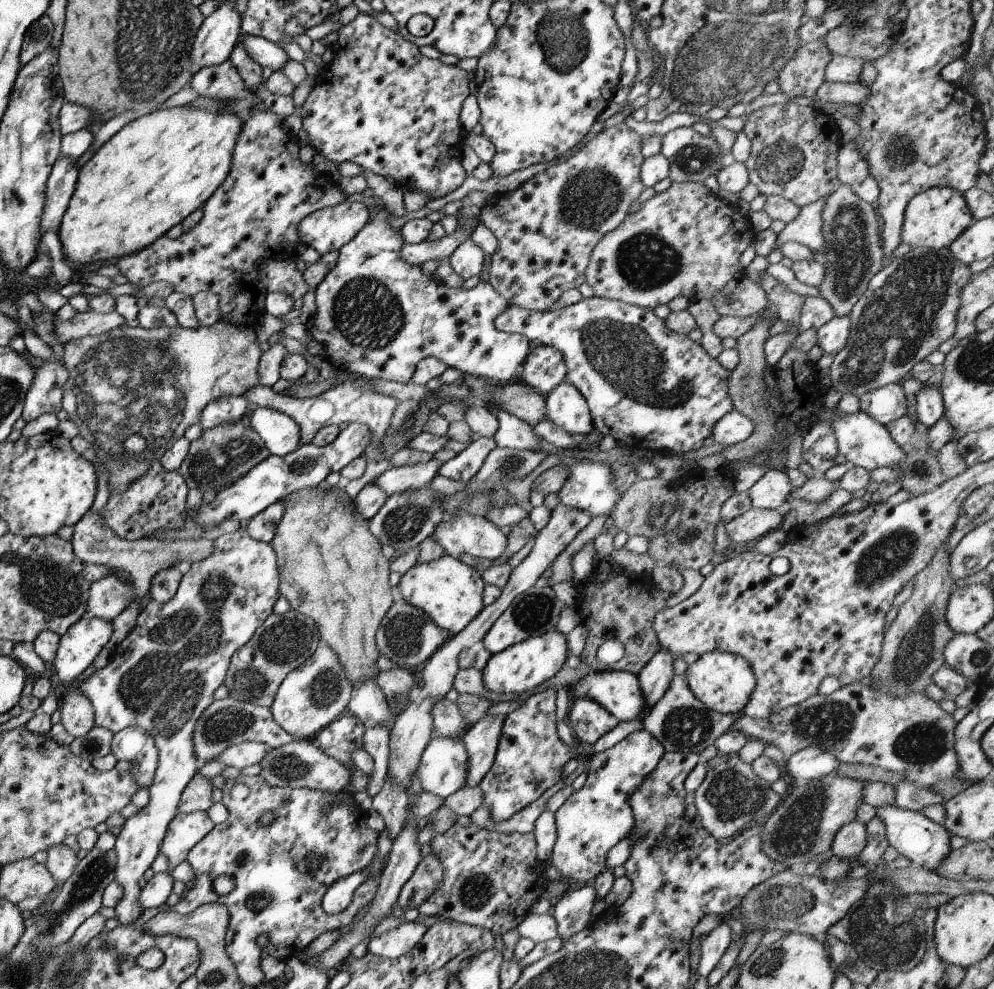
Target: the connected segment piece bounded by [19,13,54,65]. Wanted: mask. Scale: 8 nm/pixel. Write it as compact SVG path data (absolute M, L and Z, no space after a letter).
M45 13L41 18L37 18L35 22L31 22L27 27L25 36L23 36L23 42L21 42L19 50L20 64L27 64L35 56L39 56L49 46L53 34L53 24L45 16Z

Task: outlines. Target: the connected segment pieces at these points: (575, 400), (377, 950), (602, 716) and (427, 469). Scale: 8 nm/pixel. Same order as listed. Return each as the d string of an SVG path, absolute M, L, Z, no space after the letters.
M566 380L544 395L544 404L547 419L561 430L569 434L588 434L594 429L583 396Z
M402 921L389 932L366 940L366 950L378 957L396 959L411 950L425 932L426 927L419 921Z
M575 698L568 719L573 738L589 745L619 723L612 714L589 698Z
M432 458L429 462L392 467L377 475L370 483L381 488L386 498L389 498L393 494L403 494L403 492L427 486L437 475L441 464L442 462Z

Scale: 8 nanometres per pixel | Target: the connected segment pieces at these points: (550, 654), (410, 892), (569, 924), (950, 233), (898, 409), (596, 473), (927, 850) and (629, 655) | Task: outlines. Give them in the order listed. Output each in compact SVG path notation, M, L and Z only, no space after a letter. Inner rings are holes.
M555 630L547 631L540 636L525 638L497 654L491 654L480 671L484 690L493 692L493 694L520 695L523 692L529 692L545 680L549 680L551 676L555 676L559 672L567 658L568 650L565 638L566 636Z
M433 854L423 856L407 878L407 882L401 886L395 904L403 910L417 908L431 896L431 892L441 884L441 880L443 868L439 860Z
M584 886L565 893L553 906L557 937L562 941L581 932L589 924L589 910L597 898L593 886Z
M933 186L919 192L907 202L903 212L901 225L901 244L910 249L931 248L939 250L948 246L969 226L973 221L972 216L963 200L963 194L949 188L949 186Z
M898 383L869 390L858 398L858 402L859 411L863 411L883 426L905 416L908 411L905 394Z
M591 459L577 460L575 464L569 466L569 478L565 480L565 484L561 486L561 490L557 493L557 498L559 498L559 504L573 508L575 510L583 510L587 512L589 516L607 516L606 519L609 523L609 516L614 508L614 503L619 499L619 492L617 488L613 486L613 472L611 472L611 467L603 462L594 462Z
M893 805L876 808L875 815L879 816L879 820L885 826L885 838L888 845L895 848L897 854L901 854L911 863L917 864L919 869L934 871L937 864L941 864L941 860L945 860L949 856L949 852L951 852L950 835L944 827L927 819L922 812L909 812Z
M614 566L610 569L609 574L610 579L601 581L591 576L586 582L574 585L581 594L579 598L595 598L595 600L587 602L587 606L589 606L587 621L581 620L581 624L587 630L587 638L585 638L585 645L578 658L583 664L589 666L590 671L617 670L636 675L660 649L652 627L653 618L659 610L665 607L667 598L672 595L659 589L648 578L628 574L627 571L618 567ZM609 638L619 640L623 646L623 656L614 663L604 665L595 658L595 652L599 645Z

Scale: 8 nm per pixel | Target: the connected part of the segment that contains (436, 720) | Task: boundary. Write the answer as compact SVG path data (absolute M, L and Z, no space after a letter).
M445 697L433 704L430 714L436 736L460 739L465 736L467 729L471 728L471 724L463 718L456 703L450 702Z

